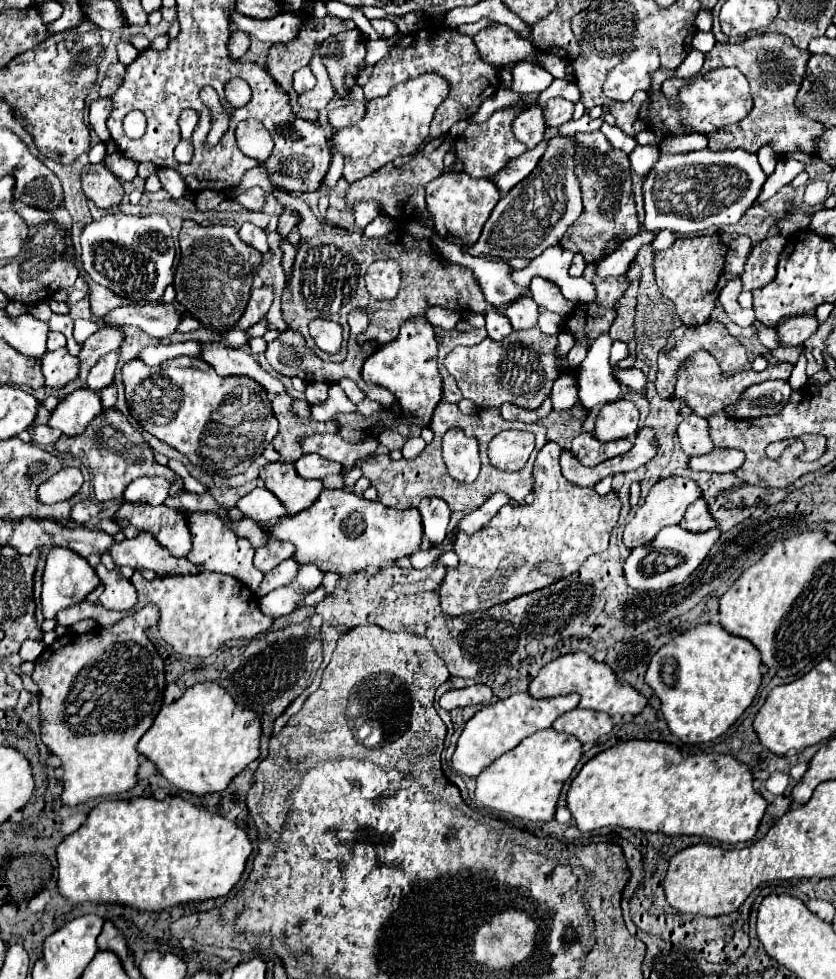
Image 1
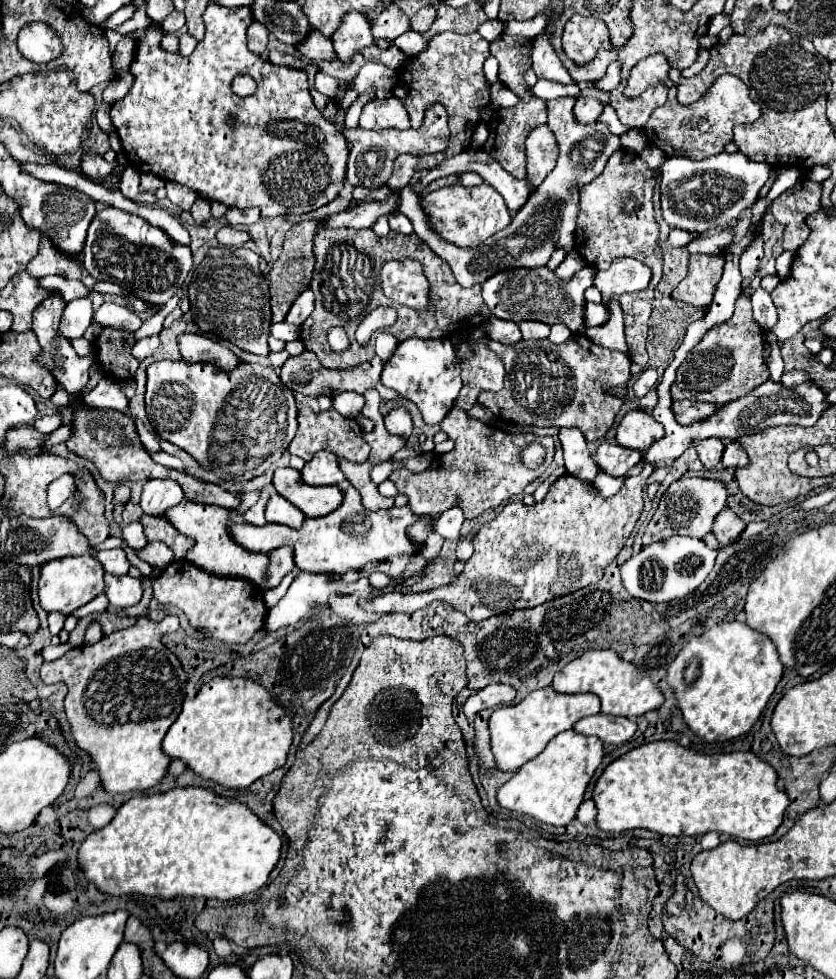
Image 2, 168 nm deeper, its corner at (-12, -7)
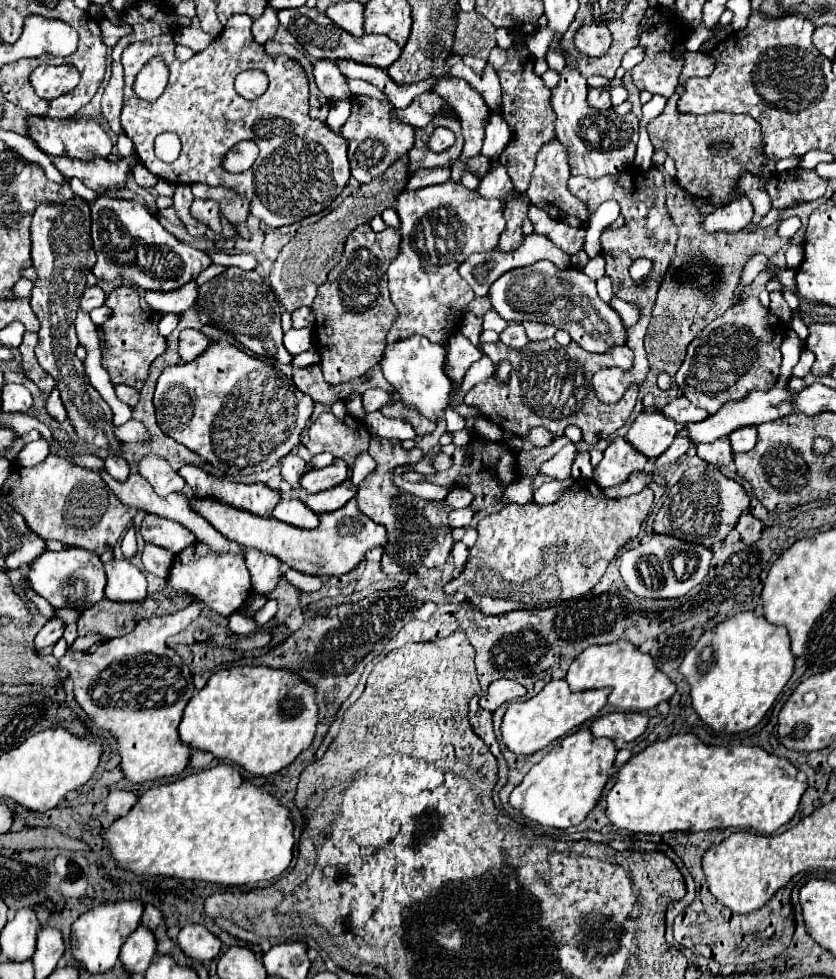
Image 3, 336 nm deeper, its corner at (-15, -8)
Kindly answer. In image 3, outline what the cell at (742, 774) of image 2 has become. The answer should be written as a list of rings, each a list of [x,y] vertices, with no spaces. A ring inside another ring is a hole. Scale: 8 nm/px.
[[[675,734],[647,746],[617,772],[615,784],[607,792],[607,818],[615,828],[647,834],[701,832],[715,828],[739,828],[753,830],[757,834],[773,834],[793,818],[799,798],[807,788],[805,782],[797,780],[797,772],[799,770],[789,760],[771,756],[757,746],[717,748],[703,744],[695,734]]]

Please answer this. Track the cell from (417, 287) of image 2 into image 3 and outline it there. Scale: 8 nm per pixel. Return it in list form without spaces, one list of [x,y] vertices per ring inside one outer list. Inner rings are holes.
[[[453,180],[443,184],[419,188],[415,192],[401,192],[397,198],[397,214],[401,218],[401,252],[391,262],[389,276],[389,292],[399,316],[387,334],[387,344],[395,344],[401,338],[413,335],[425,336],[431,342],[443,342],[453,332],[453,316],[459,320],[461,308],[465,308],[473,298],[473,290],[459,276],[457,266],[473,252],[489,252],[497,246],[501,232],[505,230],[503,218],[503,200],[487,200],[479,196],[475,190],[469,190]],[[445,208],[445,224],[463,224],[465,242],[463,248],[455,252],[441,254],[435,248],[435,226]],[[433,218],[433,222],[431,222]]]

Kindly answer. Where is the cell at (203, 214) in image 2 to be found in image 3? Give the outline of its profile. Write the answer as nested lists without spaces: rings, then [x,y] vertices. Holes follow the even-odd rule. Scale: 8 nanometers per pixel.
[[[195,200],[191,206],[191,216],[203,224],[207,224],[215,234],[221,234],[219,222],[219,204],[213,200]]]

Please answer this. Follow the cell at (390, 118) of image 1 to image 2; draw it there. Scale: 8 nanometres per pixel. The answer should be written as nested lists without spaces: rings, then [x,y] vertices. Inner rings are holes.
[[[432,105],[426,111],[426,121],[420,129],[382,129],[382,131],[366,131],[366,129],[344,129],[346,139],[350,141],[350,157],[348,157],[348,171],[346,181],[350,185],[360,185],[366,189],[378,189],[388,183],[392,175],[392,165],[398,155],[410,153],[410,155],[428,155],[438,153],[448,145],[448,119],[442,105]]]

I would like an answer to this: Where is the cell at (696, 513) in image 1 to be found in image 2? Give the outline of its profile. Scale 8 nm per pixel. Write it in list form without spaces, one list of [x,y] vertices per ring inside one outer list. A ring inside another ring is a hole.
[[[724,509],[724,513],[720,513],[720,517],[716,517],[712,533],[716,535],[718,543],[722,547],[726,547],[726,545],[736,543],[744,529],[746,529],[746,523],[732,509]]]

